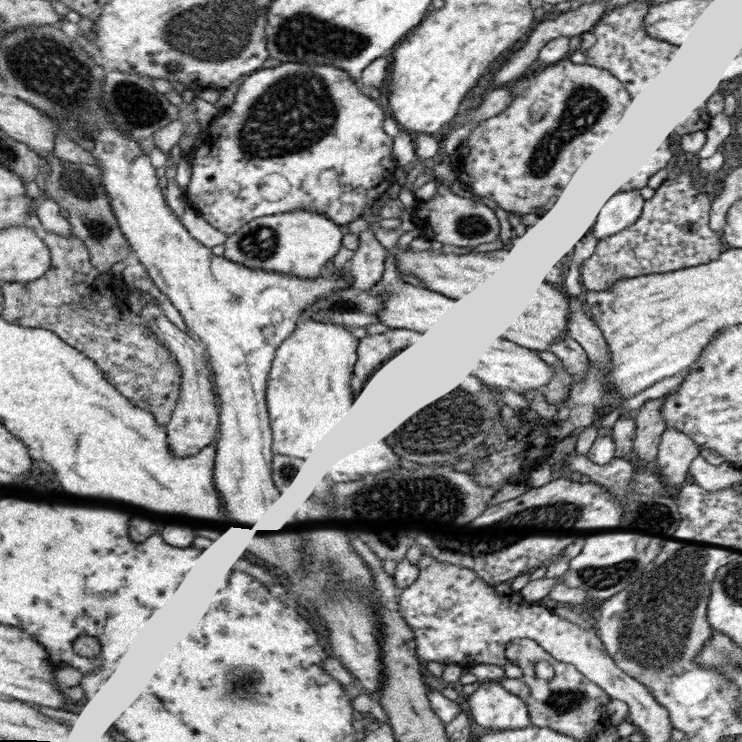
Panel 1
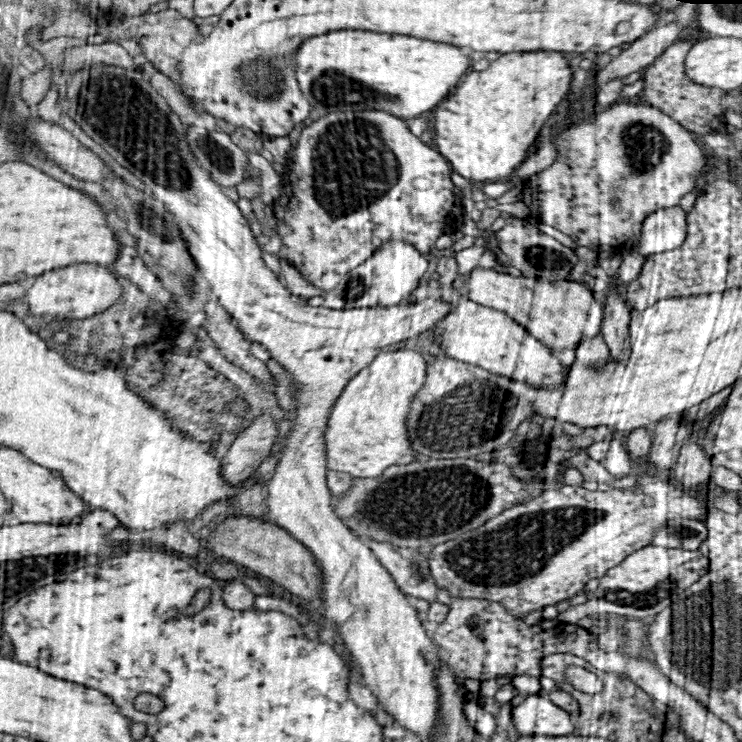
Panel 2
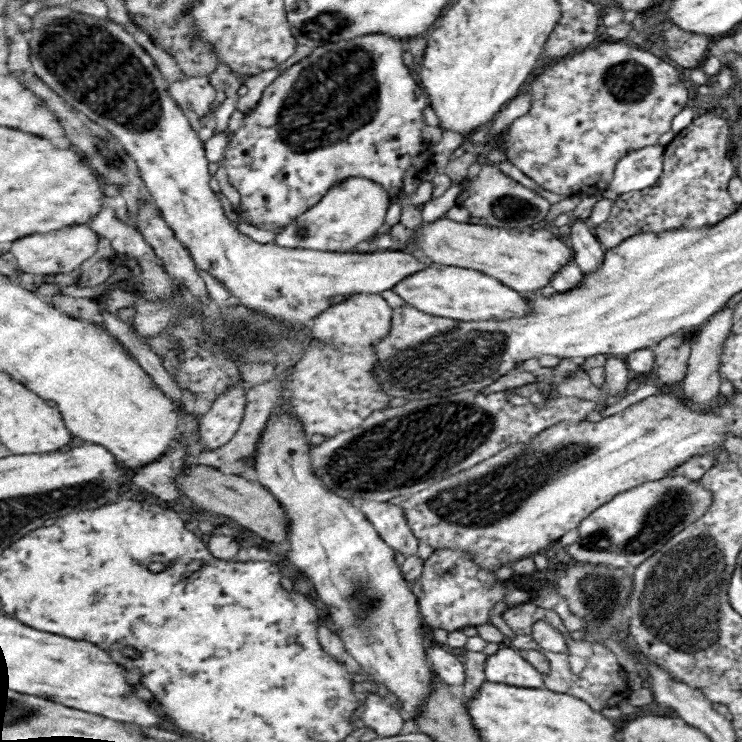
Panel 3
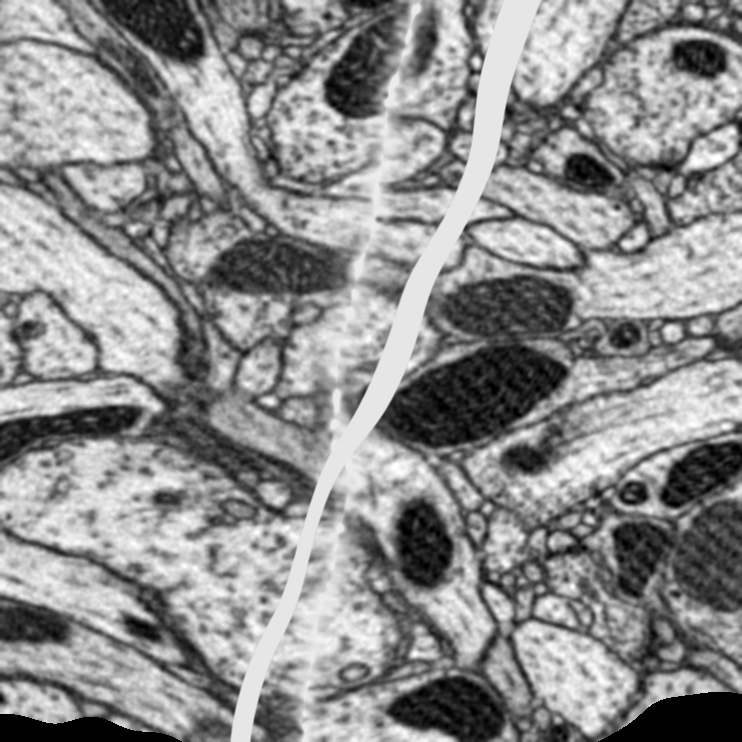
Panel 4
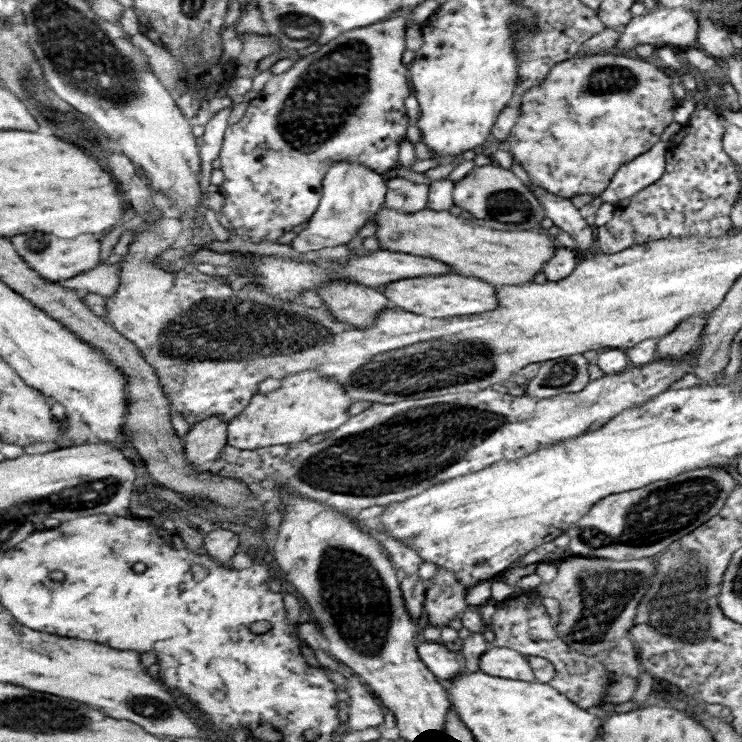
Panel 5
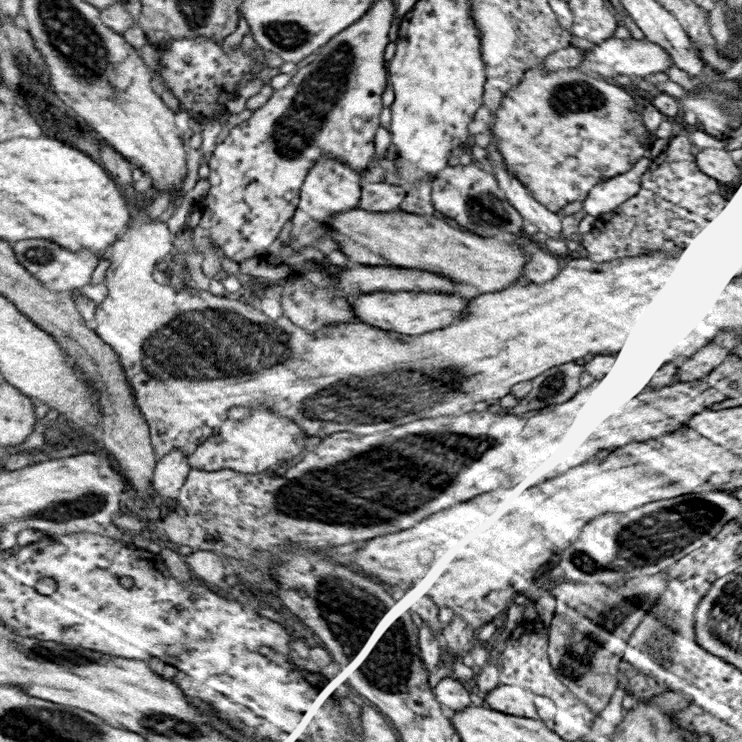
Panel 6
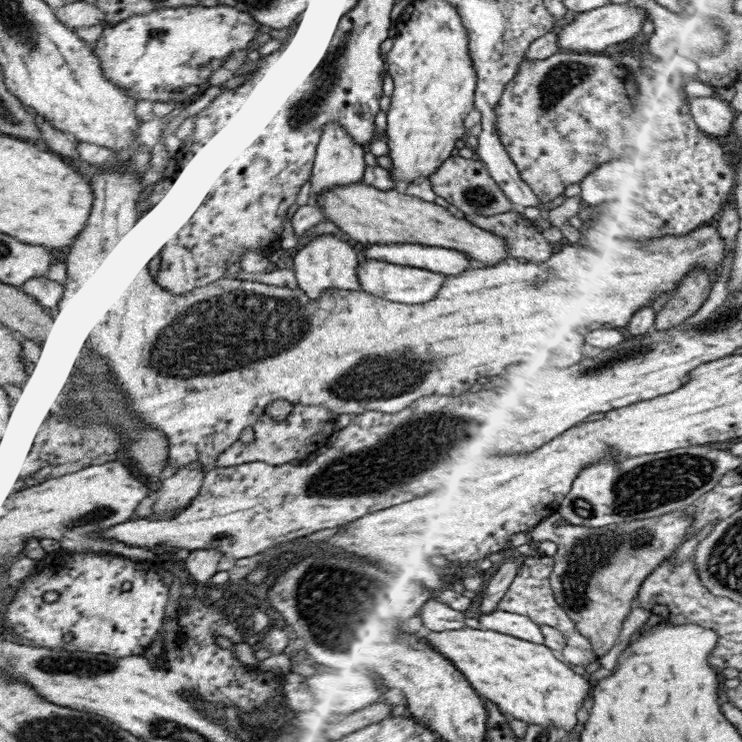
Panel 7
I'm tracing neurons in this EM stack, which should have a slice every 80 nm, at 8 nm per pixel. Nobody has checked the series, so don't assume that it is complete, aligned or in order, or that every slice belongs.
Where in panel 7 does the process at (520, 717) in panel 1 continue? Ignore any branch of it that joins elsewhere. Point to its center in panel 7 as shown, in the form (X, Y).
(521, 626)

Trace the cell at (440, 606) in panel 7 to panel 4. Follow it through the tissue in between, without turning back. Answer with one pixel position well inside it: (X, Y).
(503, 610)

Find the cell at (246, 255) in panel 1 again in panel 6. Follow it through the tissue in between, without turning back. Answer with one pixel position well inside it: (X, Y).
(328, 189)

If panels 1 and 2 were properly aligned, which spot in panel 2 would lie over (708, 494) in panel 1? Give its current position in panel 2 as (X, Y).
(727, 512)

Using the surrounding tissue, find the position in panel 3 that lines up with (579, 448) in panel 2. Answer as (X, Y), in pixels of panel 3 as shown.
(578, 376)

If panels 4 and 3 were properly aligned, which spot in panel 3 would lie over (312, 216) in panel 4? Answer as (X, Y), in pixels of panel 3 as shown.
(273, 273)

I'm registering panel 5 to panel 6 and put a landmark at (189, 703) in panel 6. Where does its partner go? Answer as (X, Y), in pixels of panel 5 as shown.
(180, 686)

